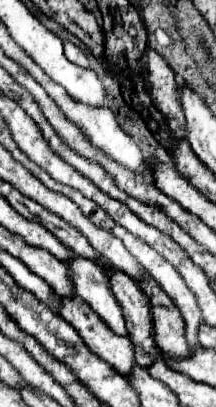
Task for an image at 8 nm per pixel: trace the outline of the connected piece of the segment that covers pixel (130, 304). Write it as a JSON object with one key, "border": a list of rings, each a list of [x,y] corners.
{"border":[[[113,270],[113,276],[109,280],[111,290],[121,304],[127,320],[129,338],[135,346],[135,362],[143,368],[149,368],[153,364],[153,358],[159,356],[153,340],[153,318],[149,300],[143,296],[139,282],[125,276],[123,272]]]}

